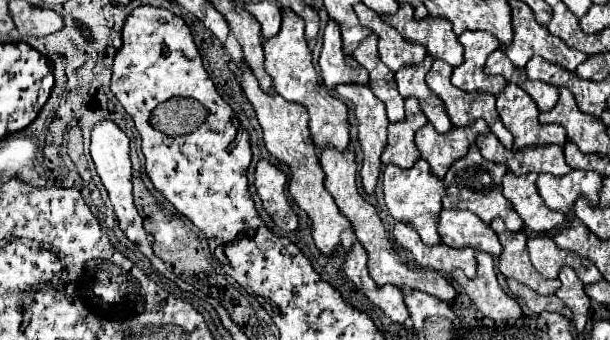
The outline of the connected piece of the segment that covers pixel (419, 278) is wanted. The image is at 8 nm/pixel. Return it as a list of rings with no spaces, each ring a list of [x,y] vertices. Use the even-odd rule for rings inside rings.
[[[325,147],[321,151],[321,165],[323,165],[323,171],[327,175],[325,179],[325,187],[327,191],[333,195],[339,211],[351,221],[353,225],[353,231],[355,231],[355,237],[363,243],[365,251],[367,251],[367,269],[369,269],[369,275],[371,279],[377,283],[377,285],[395,285],[395,287],[411,287],[411,289],[419,289],[419,291],[425,291],[429,295],[435,295],[439,299],[443,299],[445,303],[451,303],[455,299],[455,289],[453,285],[437,271],[431,271],[431,269],[425,269],[425,267],[419,267],[419,269],[407,269],[397,253],[393,251],[389,239],[387,239],[387,233],[385,233],[385,227],[375,211],[373,205],[369,205],[357,191],[357,185],[355,185],[355,179],[357,179],[357,163],[355,163],[355,153],[353,149],[345,149],[345,151],[337,151],[333,147]]]

